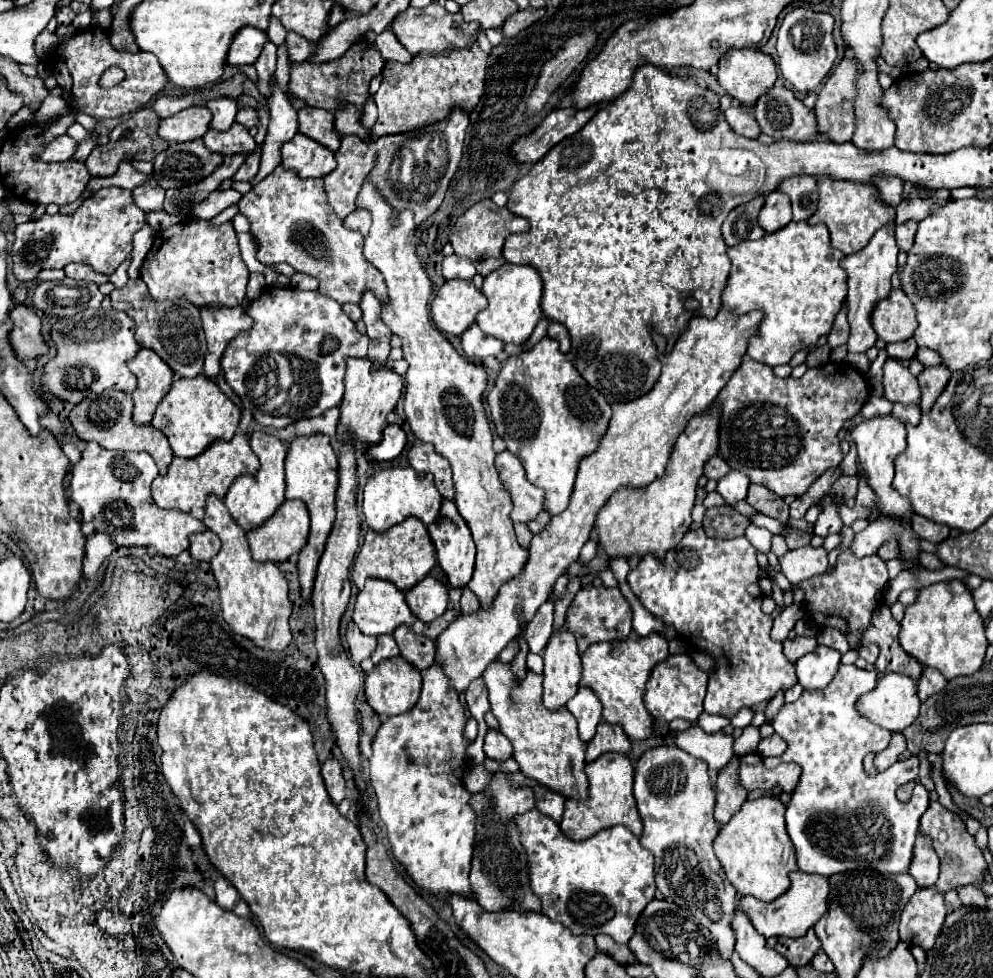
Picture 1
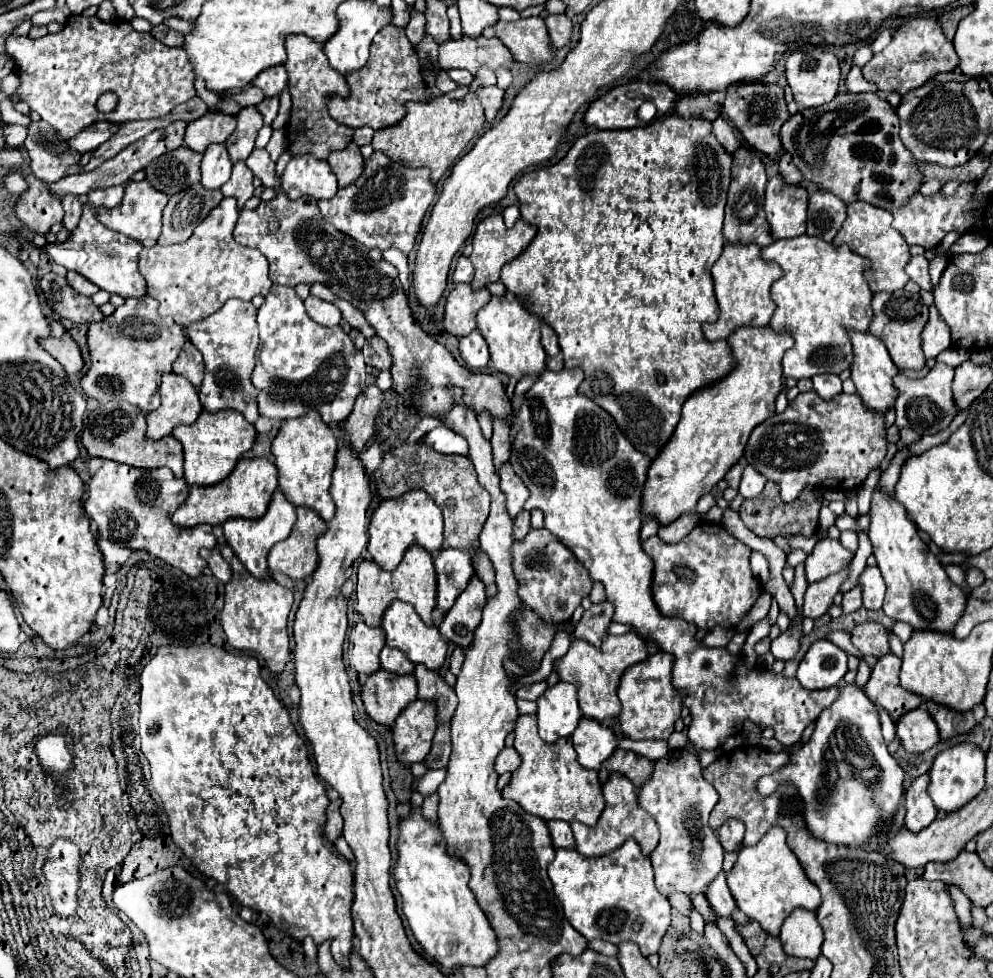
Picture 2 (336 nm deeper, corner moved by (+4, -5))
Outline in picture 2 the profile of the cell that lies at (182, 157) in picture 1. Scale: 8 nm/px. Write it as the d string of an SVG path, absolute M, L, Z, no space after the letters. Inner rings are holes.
M181 146L153 160L145 168L145 178L153 188L173 196L175 192L185 190L199 182L201 178L199 164L201 154L189 150L187 146Z

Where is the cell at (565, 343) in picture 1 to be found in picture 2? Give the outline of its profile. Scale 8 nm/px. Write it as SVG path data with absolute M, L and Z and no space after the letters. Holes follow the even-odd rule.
M547 324L541 326L541 344L545 348L545 352L549 356L557 356L559 354L559 344L557 344L557 336L553 332L553 328L549 328Z

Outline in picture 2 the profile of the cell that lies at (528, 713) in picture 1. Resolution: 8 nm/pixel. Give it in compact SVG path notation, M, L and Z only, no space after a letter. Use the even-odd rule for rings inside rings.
M519 716L515 726L515 750L521 754L523 762L519 770L513 772L509 786L503 788L503 798L515 800L525 812L543 820L577 820L587 826L597 824L605 808L601 782L597 772L579 766L571 738L561 738L555 744L547 744L537 732L537 718Z

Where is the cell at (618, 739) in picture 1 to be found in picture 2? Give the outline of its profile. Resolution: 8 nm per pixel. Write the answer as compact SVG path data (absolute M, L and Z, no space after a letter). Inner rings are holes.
M617 748L615 754L603 764L603 770L599 770L601 784L605 784L613 772L625 774L637 786L637 790L639 790L651 778L653 762L647 760L645 756L639 756L639 754L631 752L631 750Z

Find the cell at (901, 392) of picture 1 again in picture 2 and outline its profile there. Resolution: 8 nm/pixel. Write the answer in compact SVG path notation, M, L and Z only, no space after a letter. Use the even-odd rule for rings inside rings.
M937 362L931 372L925 378L907 378L903 374L895 376L895 386L899 390L899 398L895 402L895 412L897 412L897 426L899 428L913 428L919 434L937 434L945 430L951 420L961 412L953 400L953 390L951 382L955 376L955 368Z

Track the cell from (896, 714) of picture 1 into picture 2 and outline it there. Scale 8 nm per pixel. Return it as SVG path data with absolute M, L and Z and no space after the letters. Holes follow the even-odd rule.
M923 706L903 714L903 718L897 722L897 738L911 754L921 754L941 742L937 724Z

